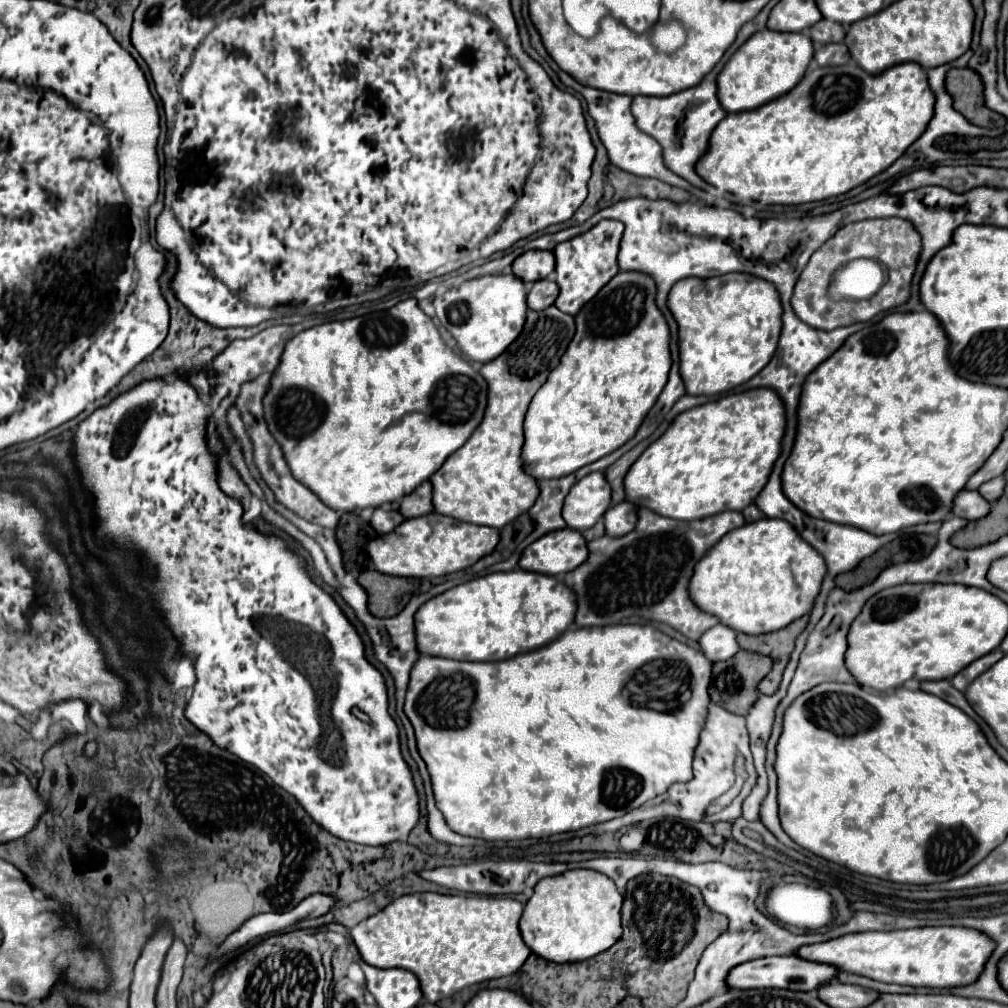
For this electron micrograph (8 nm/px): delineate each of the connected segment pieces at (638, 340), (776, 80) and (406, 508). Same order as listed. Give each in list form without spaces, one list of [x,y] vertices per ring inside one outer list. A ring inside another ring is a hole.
[[[619,272],[605,288],[601,288],[601,292],[581,308],[581,312],[575,316],[575,324],[577,324],[577,332],[565,352],[565,356],[561,358],[561,364],[549,374],[547,382],[537,390],[537,394],[533,396],[531,400],[531,406],[527,410],[527,416],[525,416],[525,424],[523,424],[523,430],[525,430],[525,444],[523,444],[523,462],[525,462],[525,472],[531,474],[531,478],[535,480],[551,480],[551,478],[559,478],[559,476],[567,476],[607,454],[611,454],[613,450],[621,448],[627,440],[631,440],[637,432],[637,428],[641,426],[643,418],[647,416],[647,412],[651,410],[651,406],[655,404],[657,396],[661,394],[663,386],[667,384],[667,374],[669,374],[669,368],[671,368],[671,354],[669,354],[669,328],[667,328],[667,322],[663,318],[663,314],[657,310],[655,306],[655,282],[647,276],[647,274],[641,274],[641,272]]]
[[[761,30],[755,32],[725,64],[721,74],[717,76],[717,98],[727,112],[753,110],[771,102],[791,88],[803,78],[809,60],[813,58],[813,44],[803,34],[787,34]]]
[[[427,480],[421,486],[417,486],[411,494],[407,494],[401,500],[401,506],[399,506],[399,512],[405,518],[425,516],[431,510],[433,510],[433,504],[431,504],[431,482],[427,482]]]

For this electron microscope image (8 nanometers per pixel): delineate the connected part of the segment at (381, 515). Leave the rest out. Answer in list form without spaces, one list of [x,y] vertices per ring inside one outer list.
[[[375,508],[369,524],[377,530],[377,534],[387,534],[391,532],[395,526],[399,526],[405,518],[395,512],[395,510],[389,510],[389,508]]]

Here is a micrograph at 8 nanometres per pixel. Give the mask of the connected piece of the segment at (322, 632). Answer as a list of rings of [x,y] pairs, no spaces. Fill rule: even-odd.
[[[173,374],[165,380],[149,380],[149,382],[137,384],[129,394],[123,394],[121,398],[113,400],[105,408],[95,410],[87,420],[79,424],[75,434],[75,454],[77,454],[77,466],[83,474],[83,486],[95,494],[97,536],[103,538],[105,542],[113,540],[119,546],[125,546],[129,550],[131,548],[145,550],[145,554],[153,556],[155,564],[159,566],[161,582],[155,584],[157,602],[165,612],[165,618],[173,628],[173,632],[181,638],[185,658],[193,658],[197,662],[197,684],[193,688],[193,696],[187,702],[185,716],[199,730],[203,730],[219,748],[229,750],[237,758],[245,760],[247,764],[253,764],[255,768],[271,776],[275,784],[279,784],[283,790],[295,796],[297,802],[309,812],[309,816],[333,836],[339,836],[341,840],[349,840],[357,844],[367,844],[367,846],[383,846],[395,840],[407,840],[409,832],[419,820],[419,804],[417,804],[419,798],[417,798],[411,772],[399,750],[399,730],[387,712],[387,690],[385,690],[381,672],[367,662],[365,648],[359,634],[355,632],[351,622],[345,618],[345,614],[339,610],[335,600],[309,580],[303,560],[291,554],[289,550],[285,550],[283,542],[279,542],[277,538],[265,538],[257,534],[253,528],[243,528],[241,504],[225,496],[217,486],[215,456],[211,456],[205,444],[205,422],[215,410],[215,404],[225,394],[227,394],[227,388],[217,386],[211,392],[211,396],[203,396],[201,390],[195,384],[189,384],[183,374]],[[353,706],[361,708],[367,716],[371,716],[371,720],[369,722],[355,720],[351,712]]]

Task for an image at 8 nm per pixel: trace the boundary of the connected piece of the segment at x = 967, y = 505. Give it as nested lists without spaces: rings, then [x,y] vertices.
[[[961,490],[957,492],[955,500],[953,500],[953,516],[961,516],[961,518],[969,518],[969,520],[979,520],[989,512],[991,504],[987,500],[983,500],[979,496],[979,492],[975,490]]]

